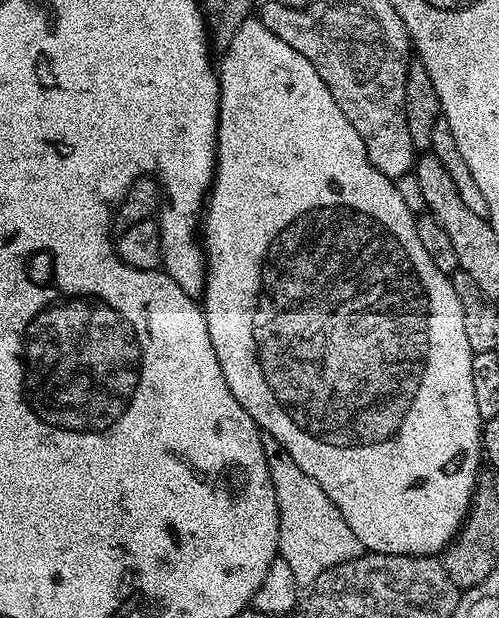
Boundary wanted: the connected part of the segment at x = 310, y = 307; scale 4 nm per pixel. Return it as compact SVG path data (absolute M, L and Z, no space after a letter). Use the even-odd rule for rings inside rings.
M251 16L238 28L234 40L230 40L227 50L223 51L221 60L218 62L218 77L220 80L220 126L216 130L216 176L212 180L212 189L206 199L206 209L202 214L202 249L206 255L206 281L202 291L202 309L204 311L204 328L210 332L210 342L214 344L214 352L218 356L218 364L222 368L222 376L226 376L226 384L246 408L246 412L256 421L257 426L265 434L272 434L286 452L314 480L318 480L318 488L334 500L338 512L342 512L342 520L350 524L354 536L364 545L365 551L373 554L405 554L406 556L429 556L439 555L452 545L455 537L460 532L460 527L464 525L465 518L468 517L469 510L472 509L472 495L475 494L478 485L476 473L482 466L482 419L478 410L478 400L474 394L474 372L472 371L472 355L470 342L467 340L465 321L463 319L463 304L459 302L458 293L452 287L452 280L449 275L442 273L438 268L434 268L434 260L426 256L426 248L422 248L422 240L418 240L418 228L416 227L417 215L406 208L405 201L402 200L401 193L398 192L395 181L388 178L369 160L366 152L366 144L362 144L362 136L354 129L354 124L346 120L346 115L342 113L342 108L334 104L334 96L330 96L330 88L318 76L314 64L302 56L302 52L294 52L286 40L278 40L266 24L260 22L259 17Z

